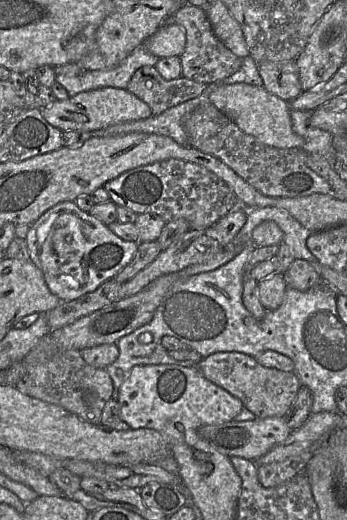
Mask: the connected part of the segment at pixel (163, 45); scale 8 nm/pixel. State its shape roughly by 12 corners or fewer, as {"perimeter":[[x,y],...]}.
{"perimeter":[[169,20],[143,42],[158,58],[180,56],[184,27]]}

